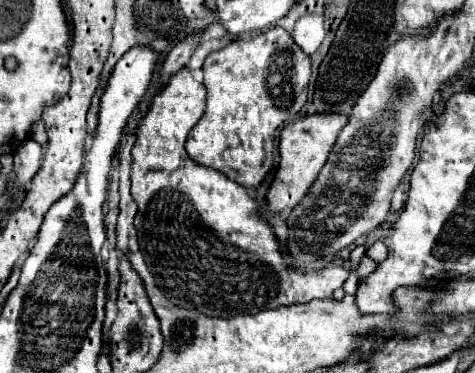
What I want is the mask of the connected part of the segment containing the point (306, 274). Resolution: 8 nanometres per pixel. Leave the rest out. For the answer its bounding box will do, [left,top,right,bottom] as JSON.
[131,67,347,317]

